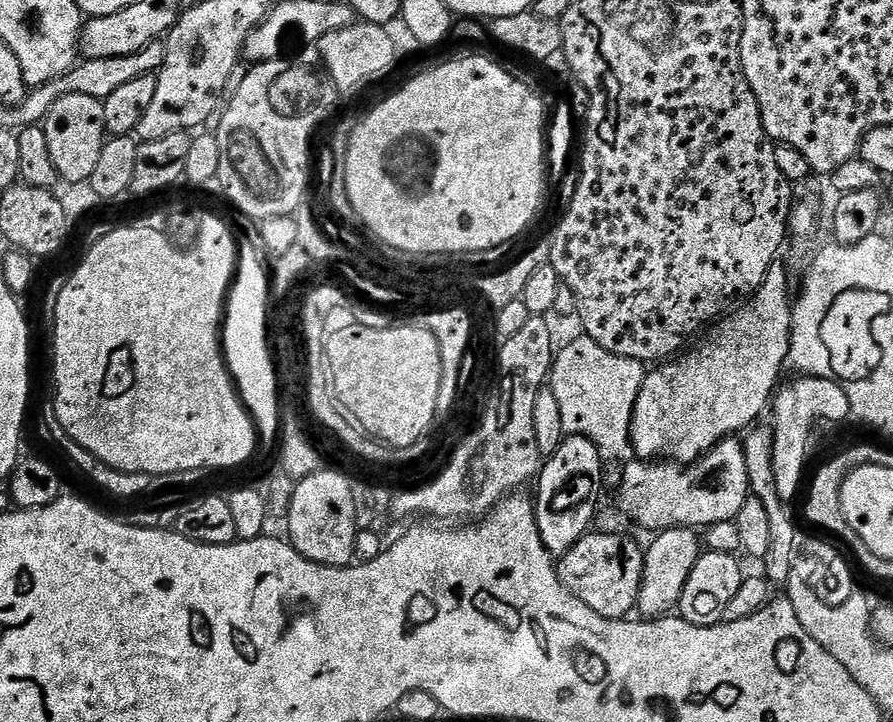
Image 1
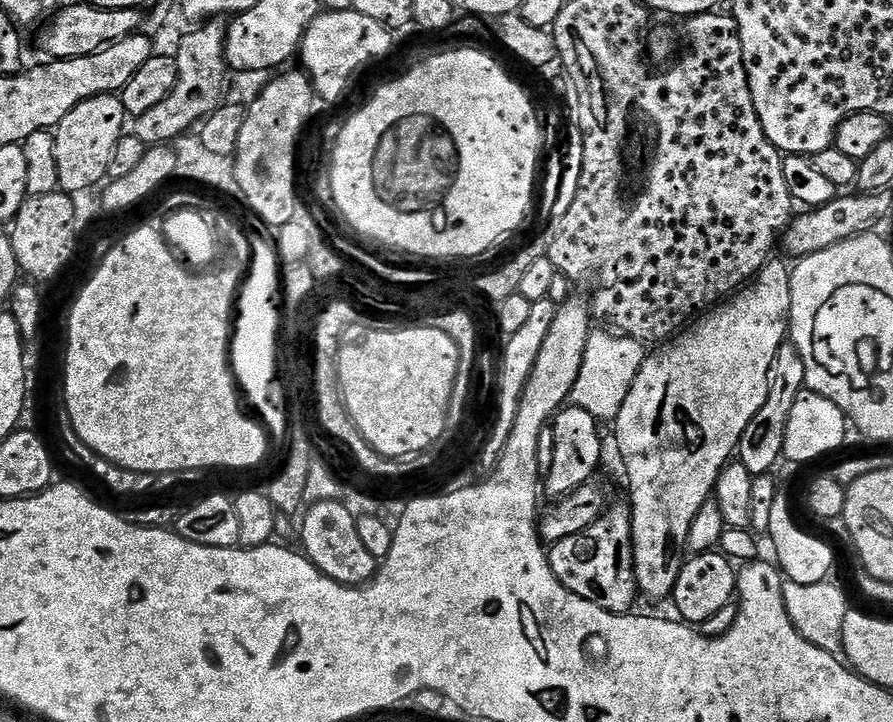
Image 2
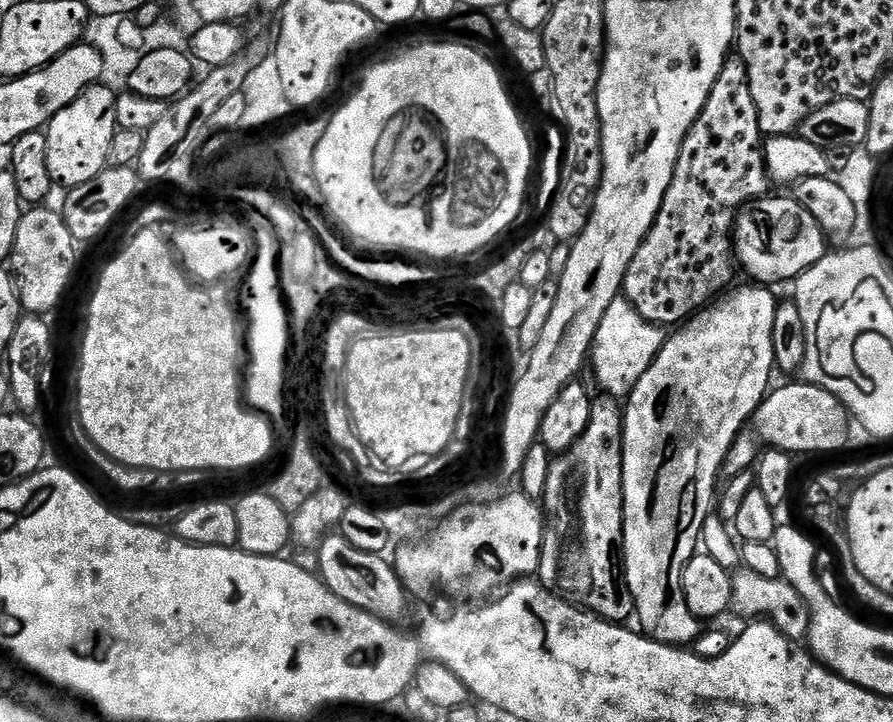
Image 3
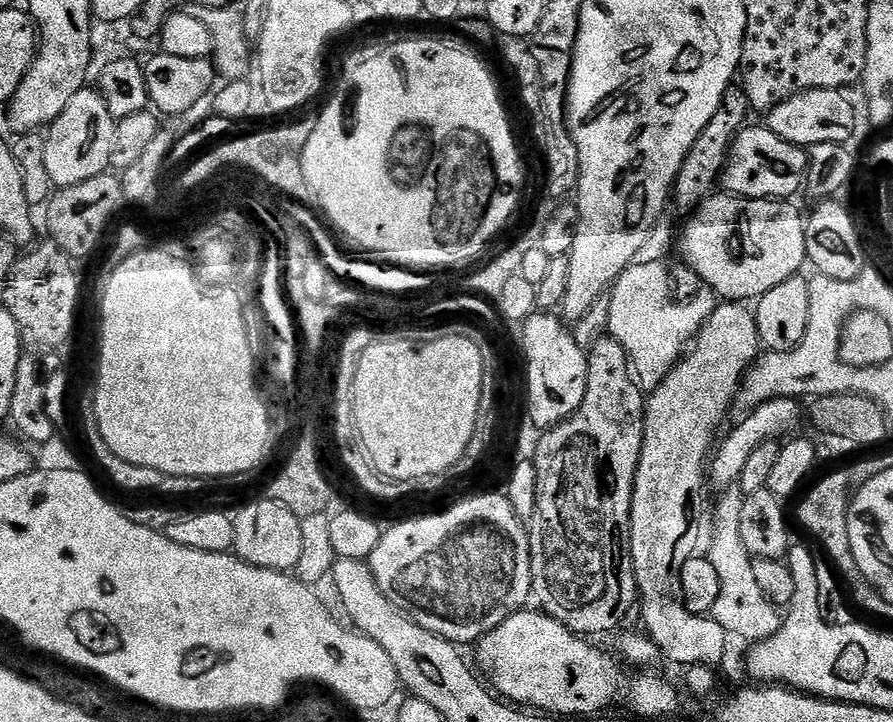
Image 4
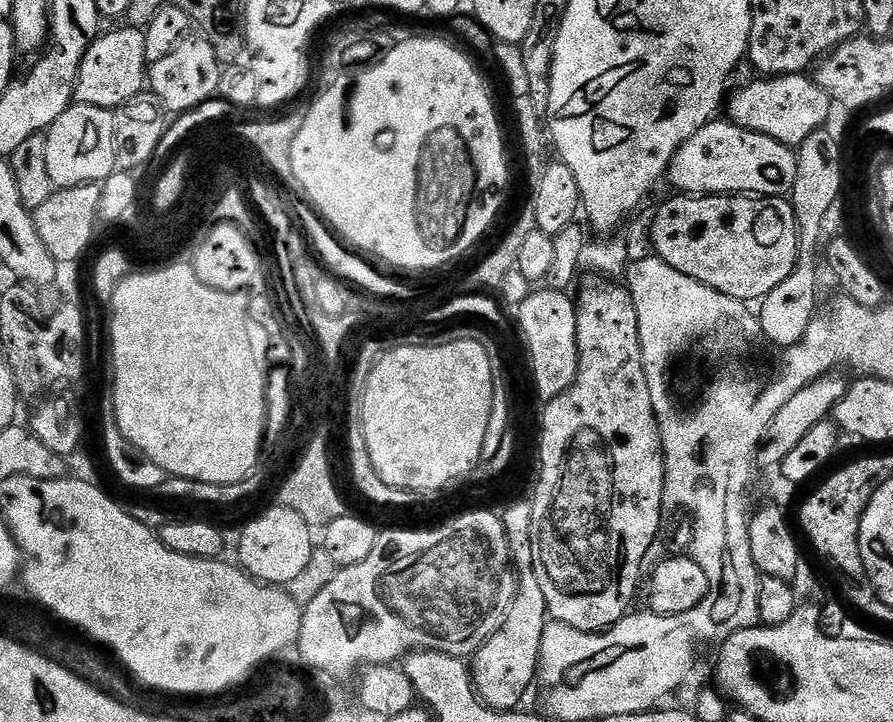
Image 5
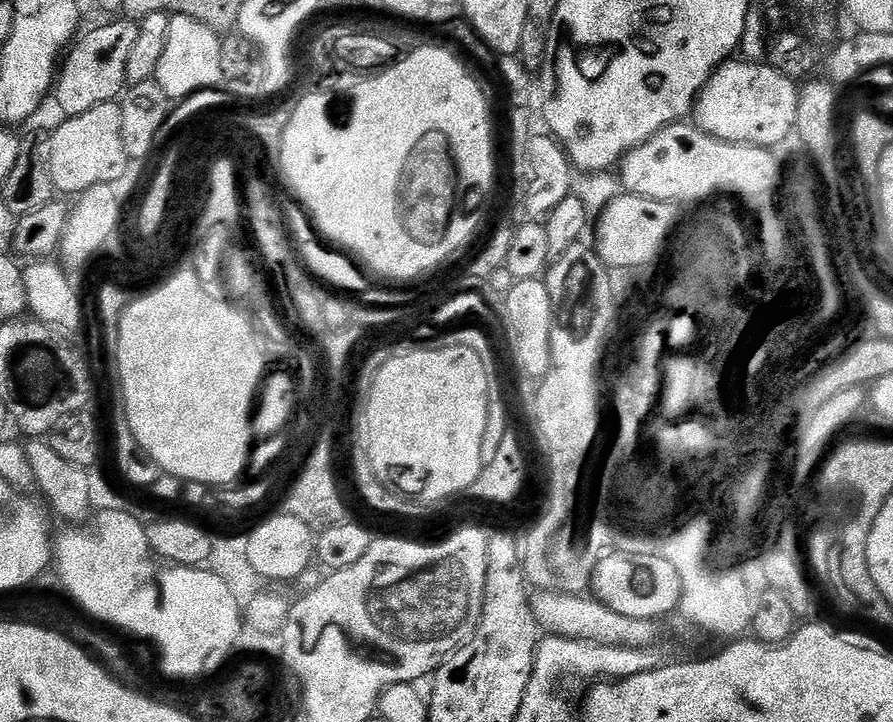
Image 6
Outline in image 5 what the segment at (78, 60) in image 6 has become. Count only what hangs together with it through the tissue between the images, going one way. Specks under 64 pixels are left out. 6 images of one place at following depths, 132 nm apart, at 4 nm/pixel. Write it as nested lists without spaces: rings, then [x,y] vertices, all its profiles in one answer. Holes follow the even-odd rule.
[[[123,27],[113,32],[105,31],[88,45],[78,70],[75,103],[115,110],[145,91],[146,73],[150,68],[146,58],[146,38],[139,28]]]

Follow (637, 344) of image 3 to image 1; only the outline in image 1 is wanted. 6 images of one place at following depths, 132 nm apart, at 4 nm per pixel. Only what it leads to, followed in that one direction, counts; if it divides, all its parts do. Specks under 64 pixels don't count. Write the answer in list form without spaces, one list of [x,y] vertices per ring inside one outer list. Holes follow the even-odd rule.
[[[586,334],[570,341],[555,353],[550,373],[550,387],[558,398],[565,433],[590,438],[605,461],[627,461],[633,455],[632,415],[645,375],[641,361],[610,354]]]

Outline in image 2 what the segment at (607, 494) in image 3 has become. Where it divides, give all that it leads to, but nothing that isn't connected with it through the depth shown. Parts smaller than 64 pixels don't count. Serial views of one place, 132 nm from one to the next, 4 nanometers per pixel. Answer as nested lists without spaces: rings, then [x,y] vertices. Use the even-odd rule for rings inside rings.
[[[627,511],[611,512],[599,516],[586,530],[555,541],[548,552],[548,565],[566,590],[622,616],[633,611],[632,603],[638,597],[636,568],[632,564],[632,517]]]

